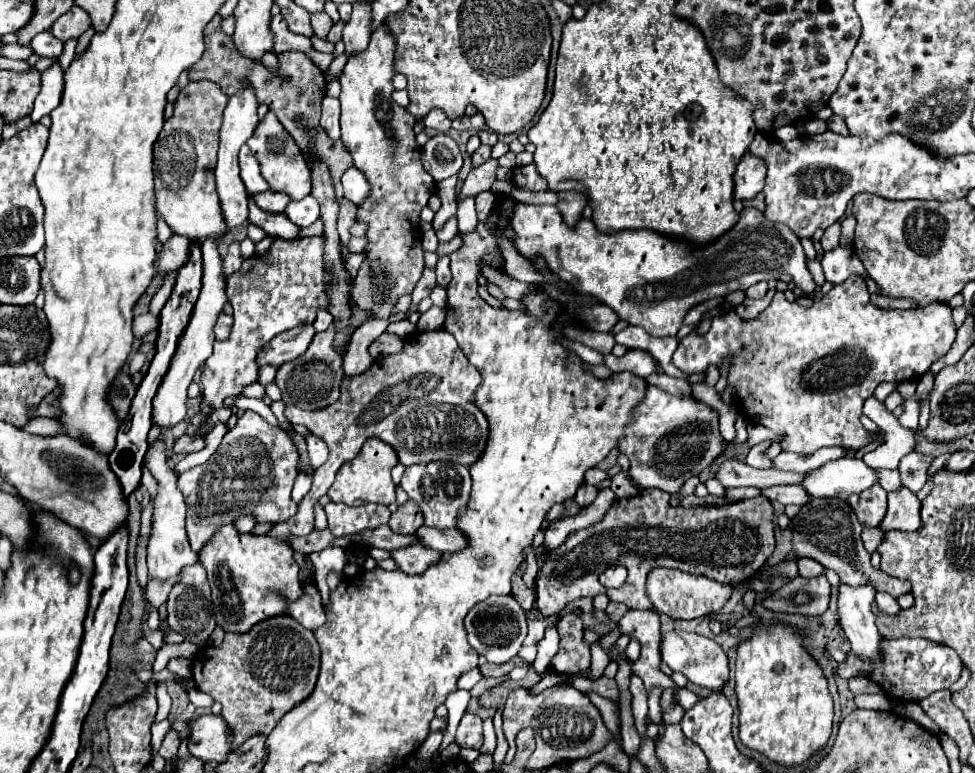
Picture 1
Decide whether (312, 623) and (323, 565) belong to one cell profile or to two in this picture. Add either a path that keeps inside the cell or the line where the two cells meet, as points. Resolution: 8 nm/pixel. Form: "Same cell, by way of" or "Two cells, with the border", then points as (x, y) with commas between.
Two cells, with the border (311, 565), (313, 566), (314, 571), (313, 581), (314, 583), (316, 583), (317, 588), (319, 589), (324, 607)

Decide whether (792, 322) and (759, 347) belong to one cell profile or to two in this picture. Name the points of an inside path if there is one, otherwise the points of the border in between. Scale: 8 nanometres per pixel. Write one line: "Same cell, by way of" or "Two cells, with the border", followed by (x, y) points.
Same cell, by way of (765, 340)

